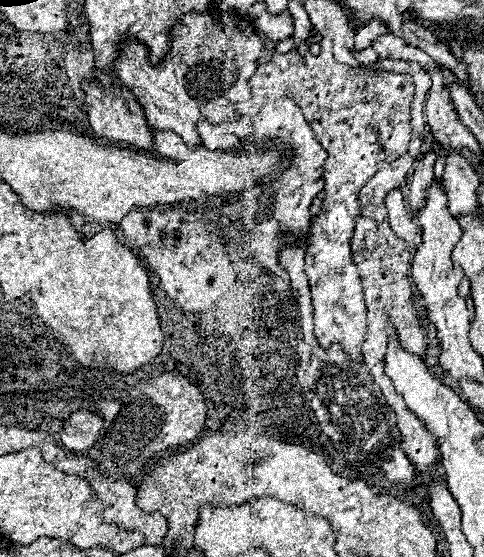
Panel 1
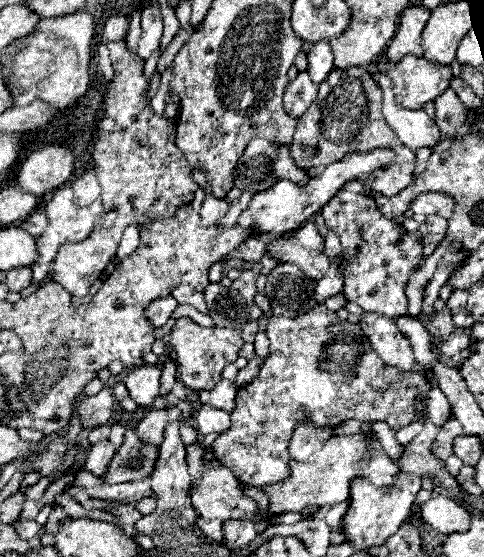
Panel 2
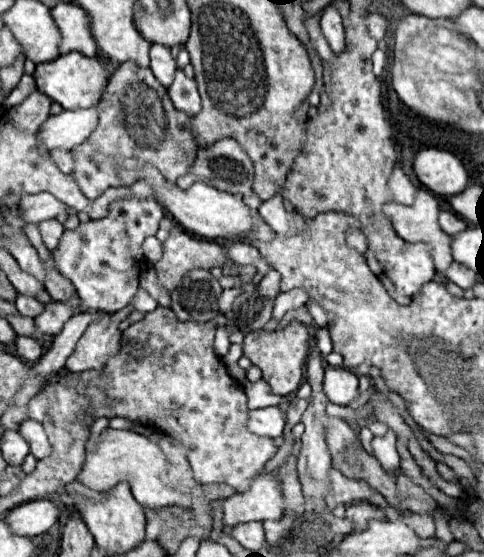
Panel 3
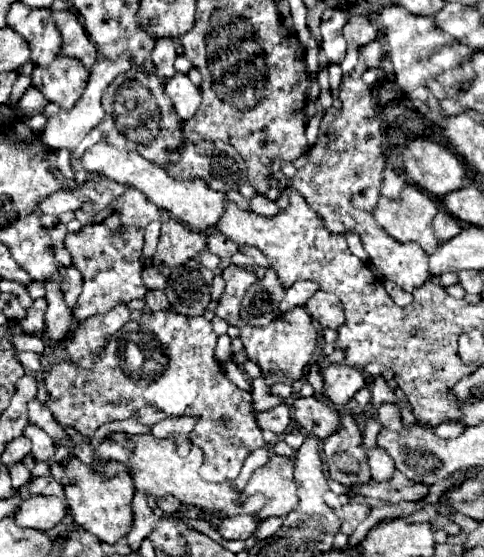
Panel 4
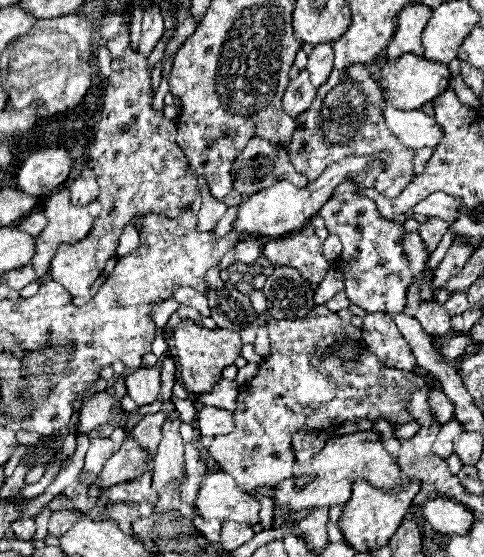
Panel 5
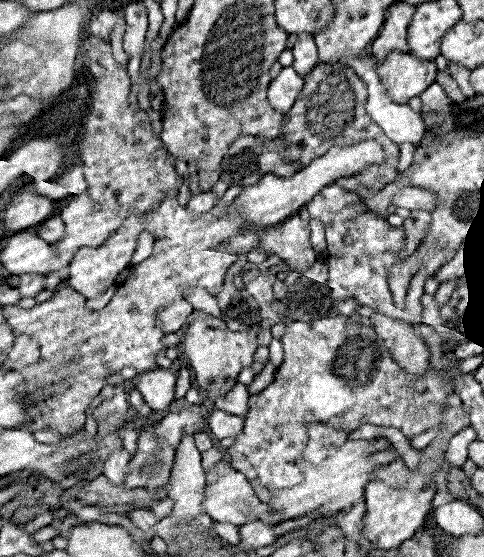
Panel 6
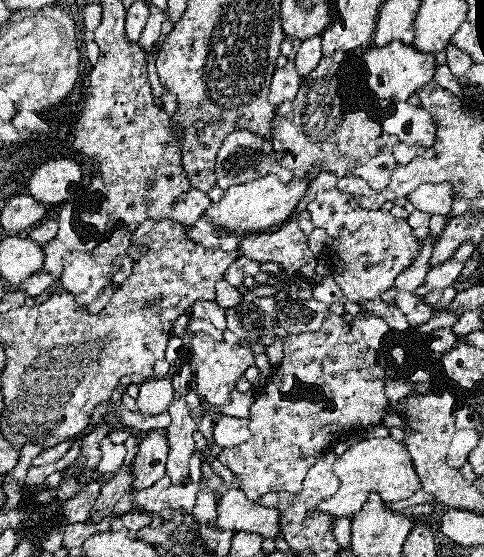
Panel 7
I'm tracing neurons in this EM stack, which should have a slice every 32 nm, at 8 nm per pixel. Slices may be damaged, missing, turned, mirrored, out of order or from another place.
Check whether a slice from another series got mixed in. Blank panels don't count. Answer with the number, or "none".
1

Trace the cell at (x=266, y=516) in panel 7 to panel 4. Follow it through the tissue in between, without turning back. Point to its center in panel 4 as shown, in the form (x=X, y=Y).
(x=274, y=481)

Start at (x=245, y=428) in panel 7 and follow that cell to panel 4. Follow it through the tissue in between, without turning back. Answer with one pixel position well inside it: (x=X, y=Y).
(x=276, y=420)

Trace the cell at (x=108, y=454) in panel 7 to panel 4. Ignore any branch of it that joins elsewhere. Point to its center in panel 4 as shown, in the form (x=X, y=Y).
(x=382, y=467)

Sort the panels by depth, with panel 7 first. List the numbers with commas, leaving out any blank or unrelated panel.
7, 3, 5, 2, 6, 4

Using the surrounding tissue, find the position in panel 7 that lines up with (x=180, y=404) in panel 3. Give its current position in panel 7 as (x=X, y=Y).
(x=316, y=413)

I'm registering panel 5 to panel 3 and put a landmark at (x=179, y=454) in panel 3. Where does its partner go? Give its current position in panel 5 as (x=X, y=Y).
(x=304, y=454)

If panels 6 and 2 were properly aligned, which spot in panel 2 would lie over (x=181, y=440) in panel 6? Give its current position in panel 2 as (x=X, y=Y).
(x=166, y=435)

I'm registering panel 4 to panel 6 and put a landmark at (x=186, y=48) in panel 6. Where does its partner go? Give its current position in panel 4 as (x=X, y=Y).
(x=282, y=53)

